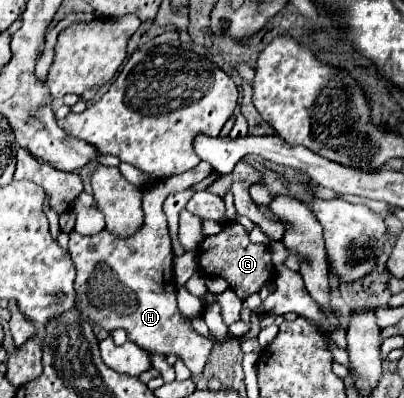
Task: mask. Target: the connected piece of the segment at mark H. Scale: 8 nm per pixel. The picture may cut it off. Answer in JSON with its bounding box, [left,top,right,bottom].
[68,162,212,376]

